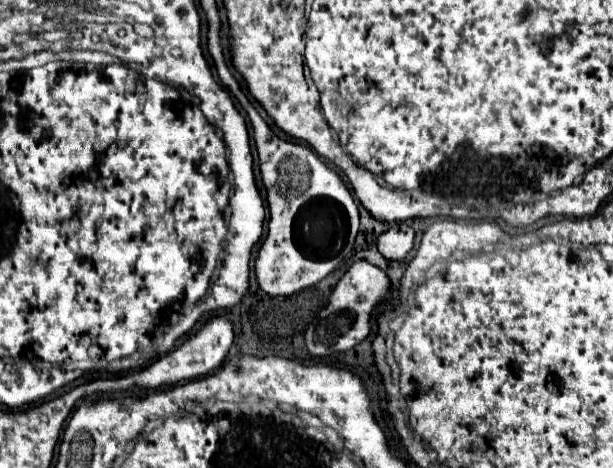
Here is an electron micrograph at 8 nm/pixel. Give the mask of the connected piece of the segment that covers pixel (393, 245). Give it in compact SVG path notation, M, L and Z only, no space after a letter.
M397 224L377 238L377 248L387 260L401 260L413 248L415 232L407 224Z

